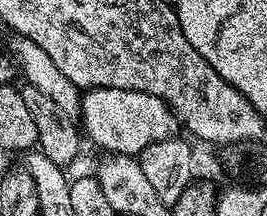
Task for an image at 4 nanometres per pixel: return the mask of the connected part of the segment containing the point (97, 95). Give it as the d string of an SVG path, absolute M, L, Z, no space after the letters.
M94 87L82 94L79 123L88 142L90 139L102 147L105 153L134 157L140 156L141 151L147 149L147 145L172 139L179 131L177 116L159 97L151 93L114 87Z

